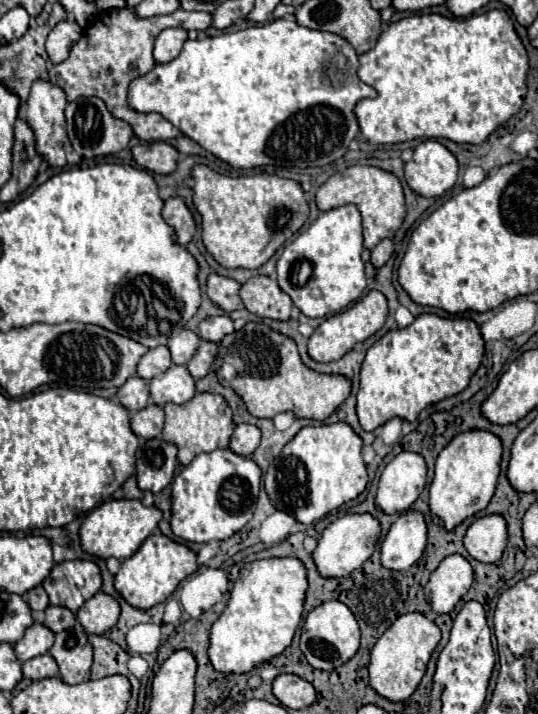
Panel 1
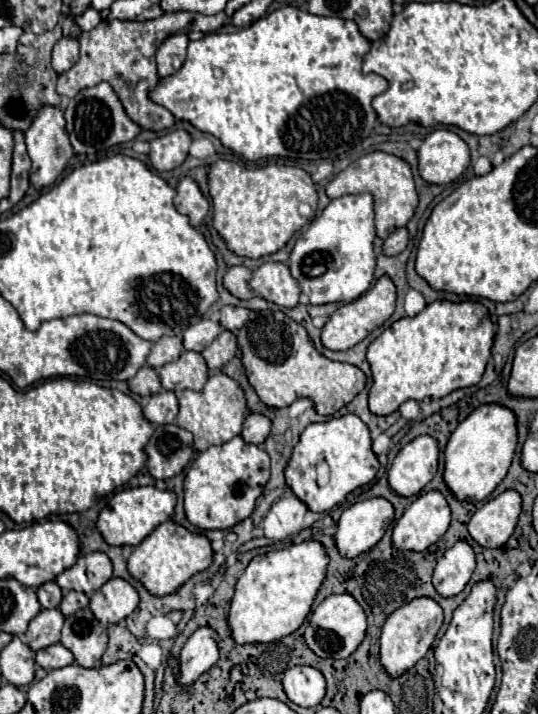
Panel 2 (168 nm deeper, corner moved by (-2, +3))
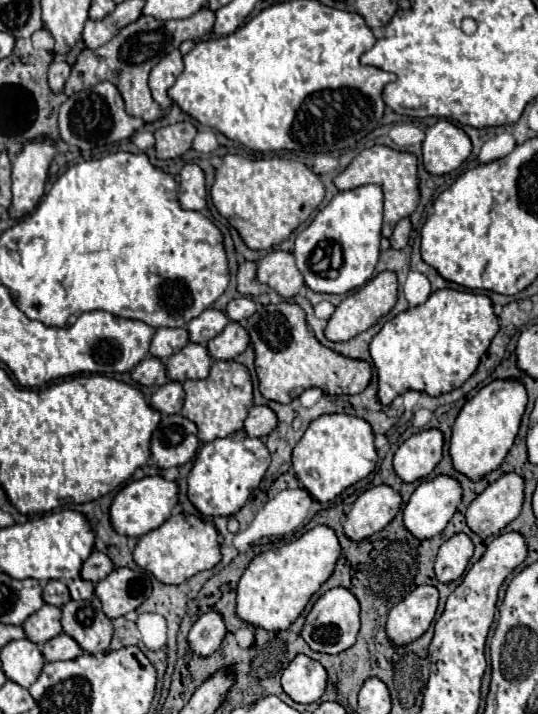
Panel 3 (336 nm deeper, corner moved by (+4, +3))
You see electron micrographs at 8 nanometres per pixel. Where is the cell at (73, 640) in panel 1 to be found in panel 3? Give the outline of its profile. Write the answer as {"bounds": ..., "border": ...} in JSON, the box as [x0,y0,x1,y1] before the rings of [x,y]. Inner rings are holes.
{"bounds":[62,595,114,653],"border":[[[92,595],[86,601],[70,601],[62,607],[64,633],[74,637],[86,653],[104,653],[110,645],[114,627],[102,611],[100,599]]]}

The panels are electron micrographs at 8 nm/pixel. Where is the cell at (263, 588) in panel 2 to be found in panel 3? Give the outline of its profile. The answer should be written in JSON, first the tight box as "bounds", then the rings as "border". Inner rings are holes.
{"bounds":[238,525,342,629],"border":[[[316,525],[300,539],[256,555],[238,583],[238,617],[264,629],[288,629],[304,611],[310,597],[334,573],[340,551],[342,547],[334,529]]]}

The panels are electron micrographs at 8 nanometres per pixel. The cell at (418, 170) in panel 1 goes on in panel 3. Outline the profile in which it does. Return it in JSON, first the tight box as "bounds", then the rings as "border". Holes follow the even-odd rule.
{"bounds":[422,119,472,175],"border":[[[440,119],[426,131],[422,151],[426,171],[432,175],[444,175],[466,161],[472,153],[472,143],[458,125],[448,119]]]}

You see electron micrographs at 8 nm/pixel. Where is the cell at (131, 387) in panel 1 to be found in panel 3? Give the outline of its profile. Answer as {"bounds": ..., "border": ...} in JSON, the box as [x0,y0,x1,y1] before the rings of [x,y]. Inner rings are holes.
{"bounds":[132,357,168,387],"border":[[[146,357],[144,361],[140,361],[134,369],[132,369],[132,379],[140,385],[152,387],[152,385],[164,385],[168,381],[166,375],[166,365],[156,359],[156,357]]]}

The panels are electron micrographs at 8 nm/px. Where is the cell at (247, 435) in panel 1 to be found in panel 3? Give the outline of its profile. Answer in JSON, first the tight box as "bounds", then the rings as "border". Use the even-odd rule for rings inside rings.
{"bounds":[244,405,276,437],"border":[[[254,405],[244,421],[244,429],[250,437],[266,437],[276,425],[276,413],[268,405]]]}

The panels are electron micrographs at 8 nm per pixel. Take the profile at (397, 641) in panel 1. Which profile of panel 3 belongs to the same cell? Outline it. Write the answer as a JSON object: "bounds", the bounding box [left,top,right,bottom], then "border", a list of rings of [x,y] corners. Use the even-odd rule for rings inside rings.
{"bounds":[386,585,438,645],"border":[[[420,585],[406,595],[390,613],[386,633],[396,645],[418,639],[432,623],[438,607],[438,589],[434,585]]]}

